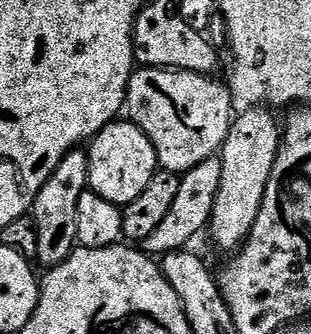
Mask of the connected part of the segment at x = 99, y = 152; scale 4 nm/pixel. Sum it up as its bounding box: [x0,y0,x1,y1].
[86,119,158,207]

